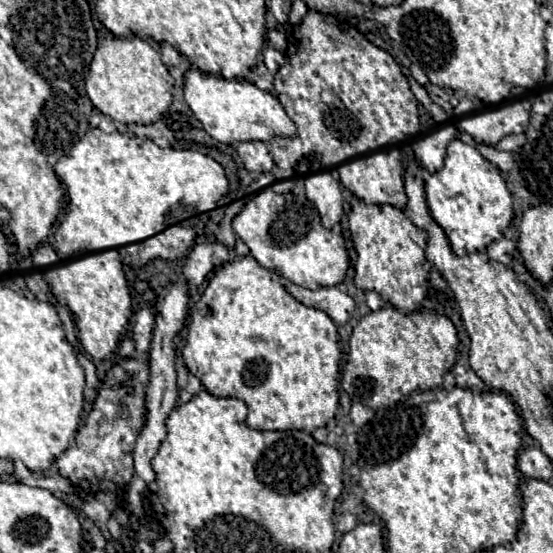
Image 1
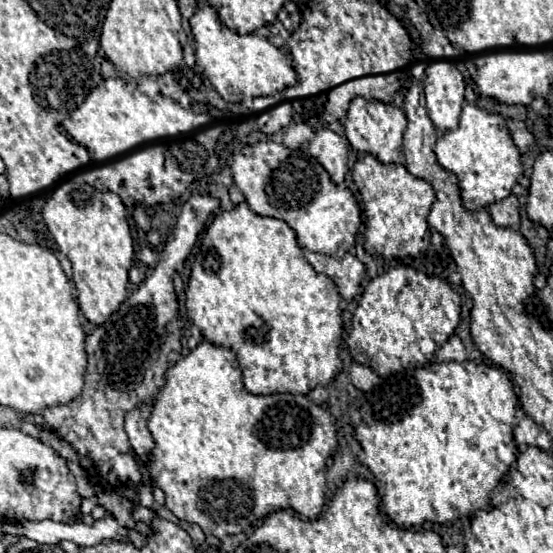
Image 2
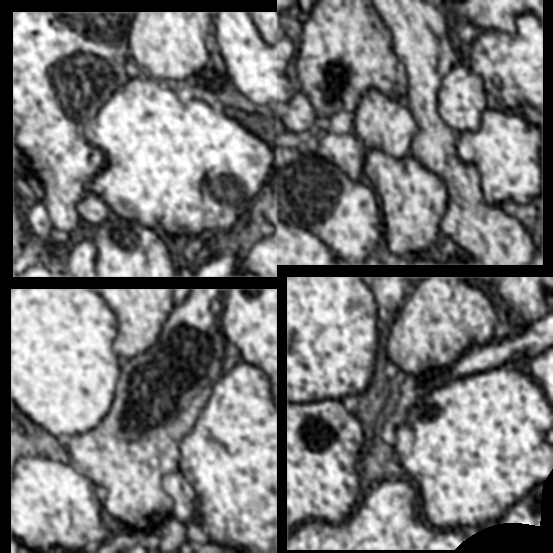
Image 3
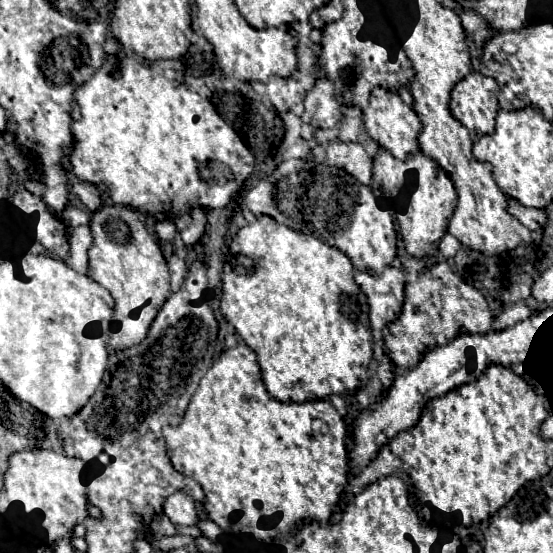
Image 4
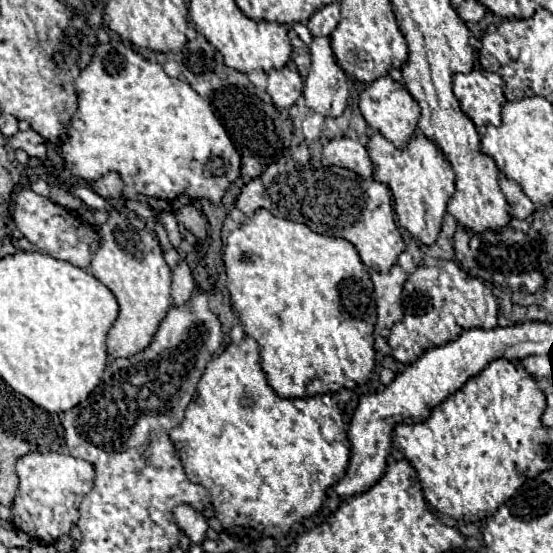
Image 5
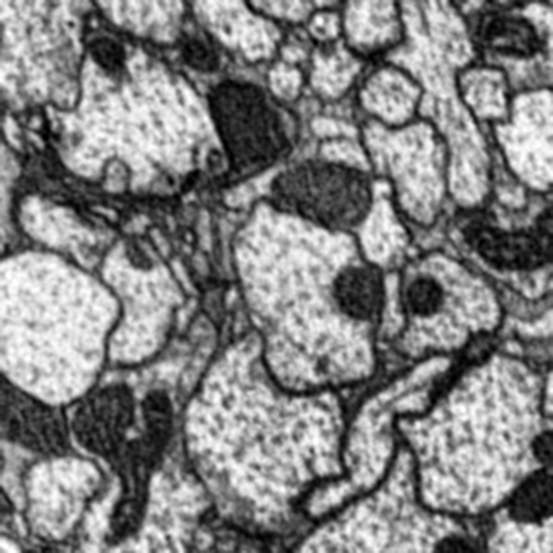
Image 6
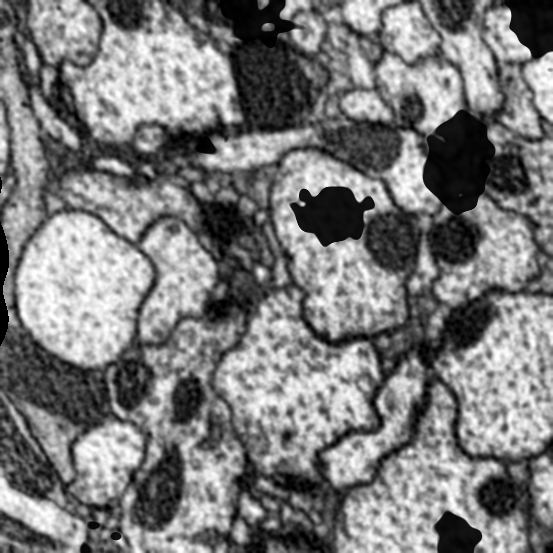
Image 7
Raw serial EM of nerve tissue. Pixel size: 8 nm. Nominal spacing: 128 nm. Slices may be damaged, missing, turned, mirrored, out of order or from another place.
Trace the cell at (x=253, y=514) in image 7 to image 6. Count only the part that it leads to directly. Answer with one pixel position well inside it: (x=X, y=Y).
(x=204, y=541)

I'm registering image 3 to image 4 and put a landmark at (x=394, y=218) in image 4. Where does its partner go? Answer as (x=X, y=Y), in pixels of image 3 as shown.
(x=384, y=206)

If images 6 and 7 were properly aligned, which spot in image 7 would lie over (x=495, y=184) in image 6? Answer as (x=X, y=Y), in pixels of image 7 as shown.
(x=520, y=131)

